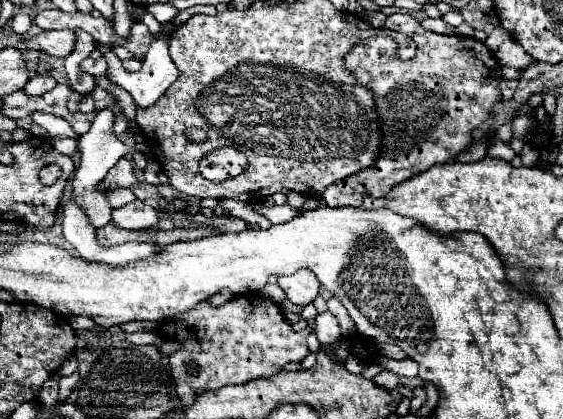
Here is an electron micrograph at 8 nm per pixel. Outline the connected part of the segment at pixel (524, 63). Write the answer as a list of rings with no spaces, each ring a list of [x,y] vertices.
[[[514,39],[504,41],[504,43],[500,45],[500,49],[496,51],[496,57],[498,57],[504,65],[508,65],[508,67],[512,67],[512,69],[518,69],[518,71],[528,69],[528,67],[534,63],[534,57],[530,57],[530,55],[522,49],[522,45],[518,45],[518,41],[514,41]]]

